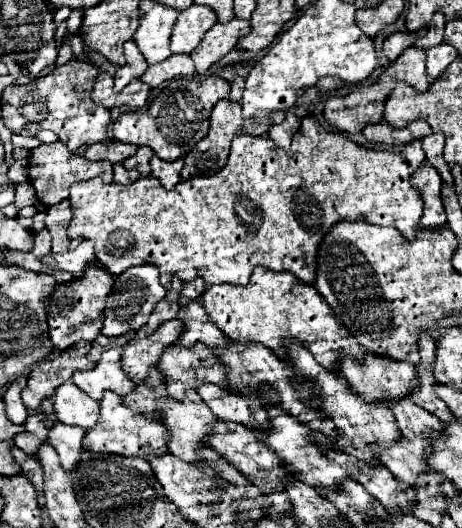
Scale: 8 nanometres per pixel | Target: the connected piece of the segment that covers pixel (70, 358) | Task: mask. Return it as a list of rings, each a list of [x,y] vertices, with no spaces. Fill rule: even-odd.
[[[75,343],[69,349],[61,351],[55,359],[39,361],[27,379],[27,387],[21,393],[21,399],[27,409],[39,411],[41,399],[53,397],[55,389],[71,379],[73,371],[77,369],[91,369],[93,363],[87,359],[87,353],[91,349],[91,343]]]

